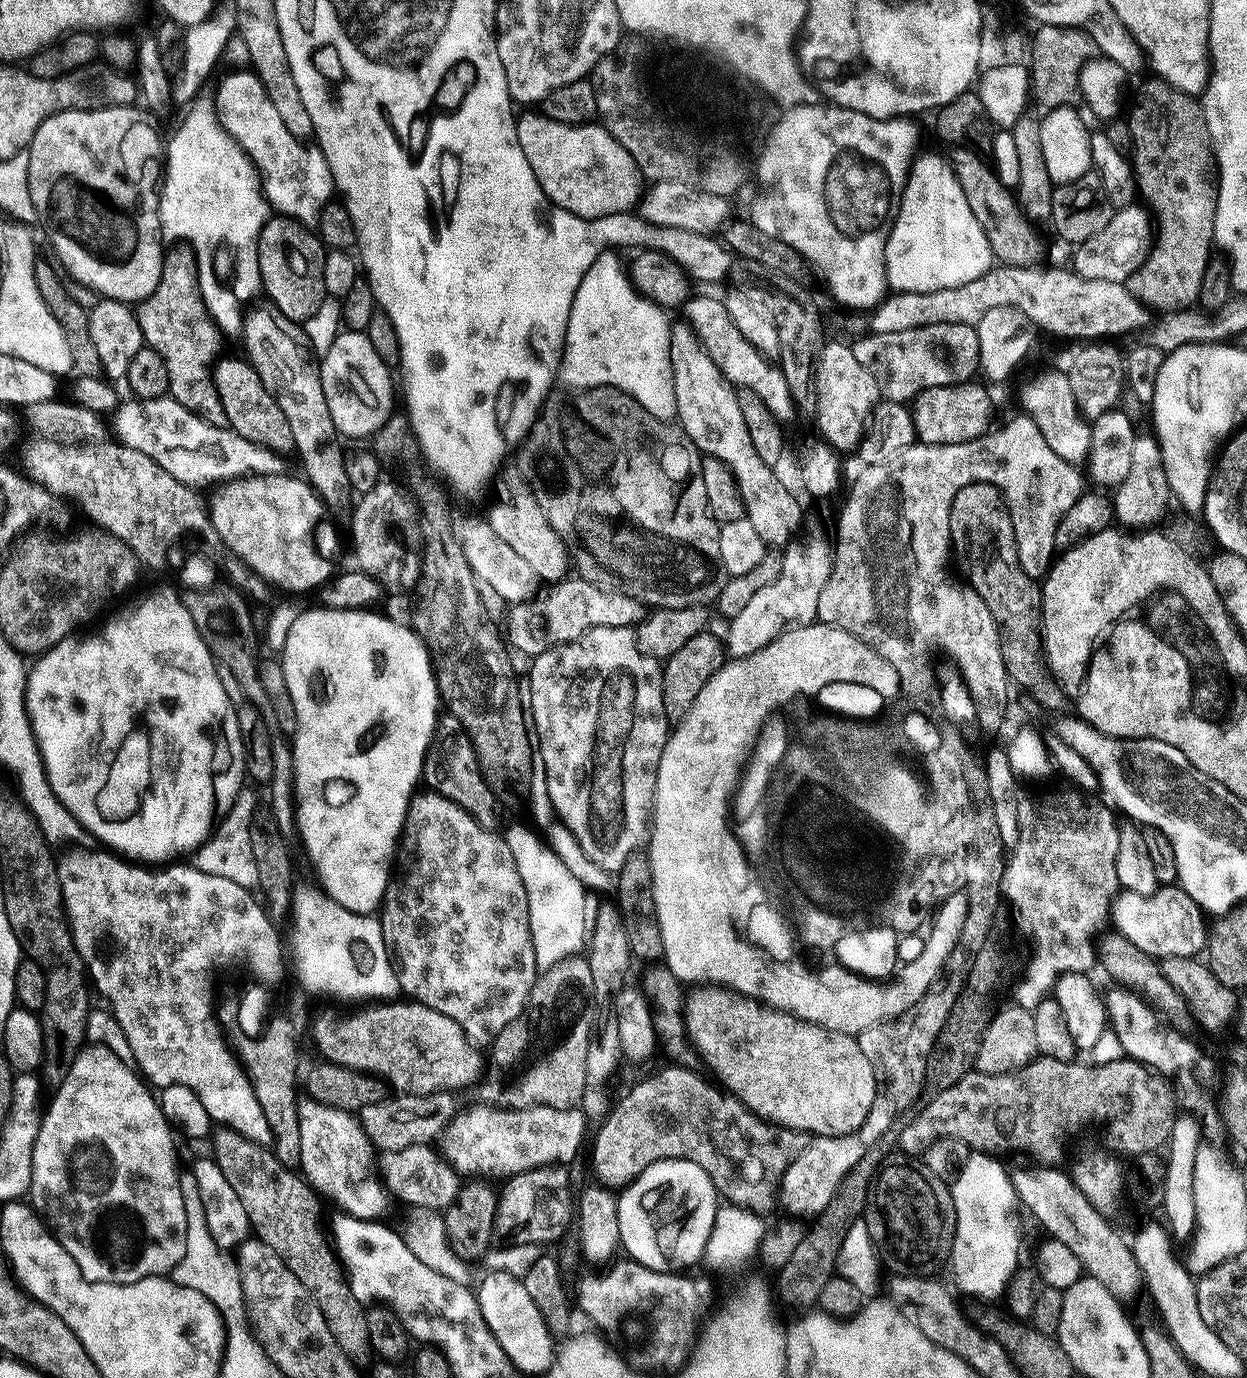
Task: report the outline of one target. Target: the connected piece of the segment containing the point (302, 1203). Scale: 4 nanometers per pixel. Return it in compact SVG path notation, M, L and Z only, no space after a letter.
M217 1127L211 1133L211 1144L211 1155L226 1182L230 1182L234 1194L238 1194L238 1199L242 1201L248 1227L255 1239L270 1246L270 1250L282 1258L290 1274L306 1286L310 1298L318 1310L322 1310L322 1318L326 1318L326 1326L330 1326L330 1334L334 1334L334 1342L338 1342L340 1349L353 1358L369 1355L365 1309L361 1301L350 1294L337 1259L319 1232L317 1193L293 1169L283 1168L271 1147L247 1140L232 1128Z

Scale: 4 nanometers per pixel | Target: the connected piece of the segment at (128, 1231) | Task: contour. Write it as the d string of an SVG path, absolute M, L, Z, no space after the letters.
M88 1046L81 1050L74 1066L70 1066L70 1074L66 1074L66 1078L55 1089L56 1097L50 1102L47 1101L38 1138L34 1142L32 1185L28 1196L31 1207L48 1225L57 1242L66 1250L66 1254L70 1254L70 1258L78 1262L78 1270L86 1279L90 1282L133 1284L151 1276L167 1277L176 1269L178 1262L182 1262L182 1254L186 1254L186 1211L183 1206L182 1190L179 1189L178 1166L172 1161L173 1129L162 1114L159 1099L154 1095L153 1089L112 1052L115 1051L106 1046Z

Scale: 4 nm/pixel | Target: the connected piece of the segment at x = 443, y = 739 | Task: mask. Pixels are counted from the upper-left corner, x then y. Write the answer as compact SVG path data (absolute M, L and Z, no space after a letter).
M451 714L441 715L436 721L436 735L432 737L432 744L424 757L422 780L429 789L449 796L454 803L462 806L462 810L466 810L466 814L470 814L483 828L492 830L497 827L495 824L498 797L493 794L492 787L480 773L476 751L462 722L458 722L458 718Z

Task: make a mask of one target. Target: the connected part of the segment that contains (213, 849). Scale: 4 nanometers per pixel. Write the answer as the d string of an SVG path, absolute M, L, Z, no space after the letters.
M241 787L227 812L219 817L208 839L203 840L190 853L192 867L202 870L202 874L218 874L218 878L230 878L230 882L238 882L238 886L252 890L258 885L258 865L254 862L252 841L252 815L256 812L256 796L248 789Z

